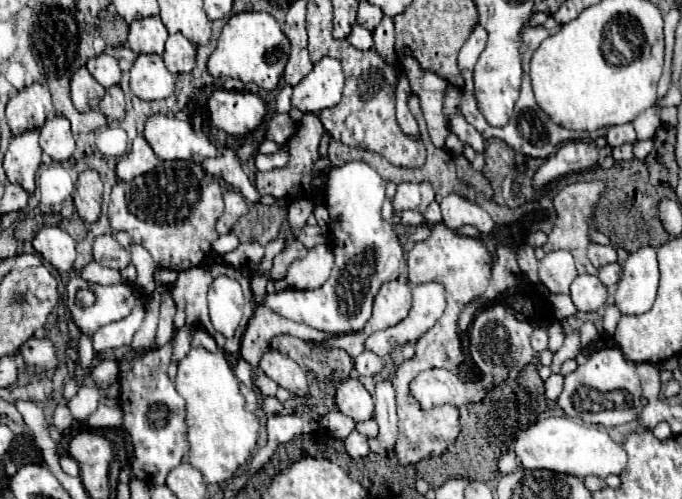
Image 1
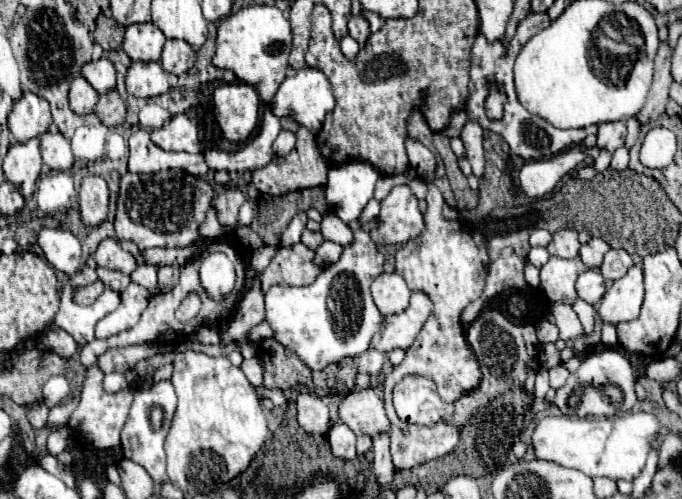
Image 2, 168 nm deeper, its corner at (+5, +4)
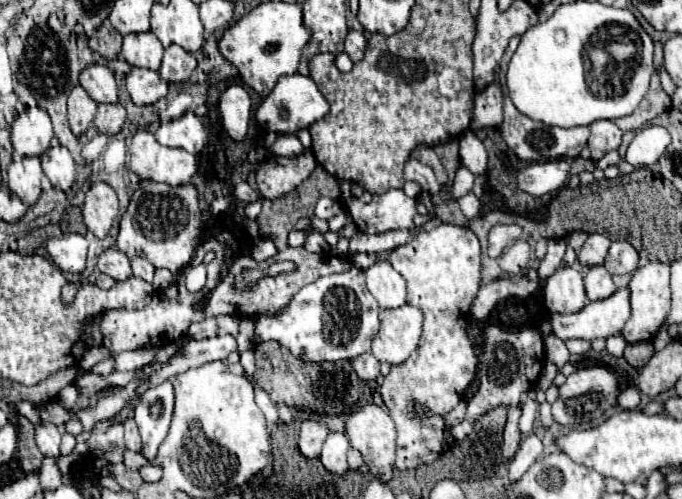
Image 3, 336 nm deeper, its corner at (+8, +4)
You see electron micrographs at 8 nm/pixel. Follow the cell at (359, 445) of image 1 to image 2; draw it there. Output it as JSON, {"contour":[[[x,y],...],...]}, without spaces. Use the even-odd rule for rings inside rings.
{"contour":[[[338,423],[328,431],[328,439],[332,445],[332,453],[340,459],[354,459],[356,457],[356,433],[346,425]]]}

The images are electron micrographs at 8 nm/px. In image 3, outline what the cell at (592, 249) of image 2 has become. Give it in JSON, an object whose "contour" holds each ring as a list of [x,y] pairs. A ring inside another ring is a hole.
{"contour":[[[589,235],[589,239],[585,241],[585,245],[579,251],[579,263],[585,267],[593,267],[593,265],[601,265],[605,261],[605,255],[609,251],[611,241],[605,235]]]}

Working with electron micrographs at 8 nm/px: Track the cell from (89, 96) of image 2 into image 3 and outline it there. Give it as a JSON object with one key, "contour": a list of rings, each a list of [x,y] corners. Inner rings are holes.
{"contour":[[[77,85],[69,93],[69,125],[75,137],[81,137],[87,127],[93,123],[97,111],[97,103],[87,95],[87,91]]]}

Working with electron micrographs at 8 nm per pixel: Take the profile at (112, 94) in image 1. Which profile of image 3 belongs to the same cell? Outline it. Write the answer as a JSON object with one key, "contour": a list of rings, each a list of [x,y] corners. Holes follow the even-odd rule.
{"contour":[[[103,103],[97,107],[97,115],[95,115],[93,125],[103,135],[117,135],[123,129],[125,117],[127,117],[127,113],[121,103],[113,103],[113,105]]]}

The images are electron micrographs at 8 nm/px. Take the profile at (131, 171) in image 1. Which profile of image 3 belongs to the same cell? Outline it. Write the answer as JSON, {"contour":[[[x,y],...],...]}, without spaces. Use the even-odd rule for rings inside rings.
{"contour":[[[137,131],[131,137],[129,165],[139,179],[169,185],[185,185],[197,171],[197,161],[191,153],[163,147],[149,131]]]}

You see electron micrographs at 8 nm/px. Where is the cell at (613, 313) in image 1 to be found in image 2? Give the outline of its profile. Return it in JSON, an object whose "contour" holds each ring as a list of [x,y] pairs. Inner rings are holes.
{"contour":[[[610,323],[602,325],[602,343],[608,347],[616,347],[618,339],[616,339],[616,327]]]}

